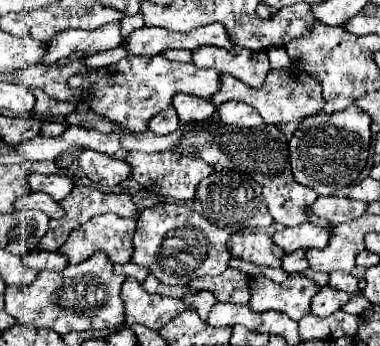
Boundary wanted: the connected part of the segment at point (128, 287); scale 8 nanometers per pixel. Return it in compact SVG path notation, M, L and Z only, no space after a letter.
M127 278L121 288L121 298L125 302L125 322L127 324L143 324L151 330L159 330L173 316L185 310L185 304L177 298L165 298L159 294L149 294L143 286Z

